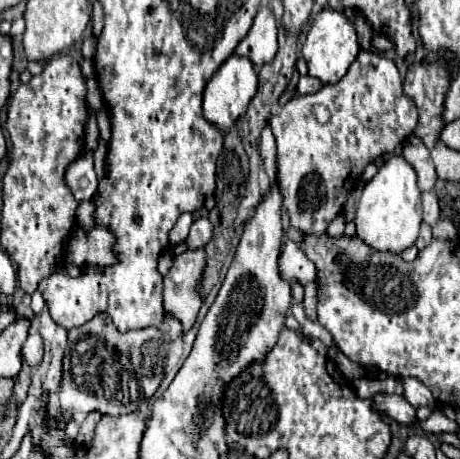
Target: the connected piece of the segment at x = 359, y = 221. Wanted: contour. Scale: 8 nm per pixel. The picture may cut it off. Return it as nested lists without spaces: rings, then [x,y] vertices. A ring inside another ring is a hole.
[[[391,155],[379,167],[379,173],[363,189],[355,215],[357,237],[375,251],[391,251],[401,255],[405,249],[415,245],[419,225],[421,225],[421,191],[417,187],[417,175],[403,157]]]

